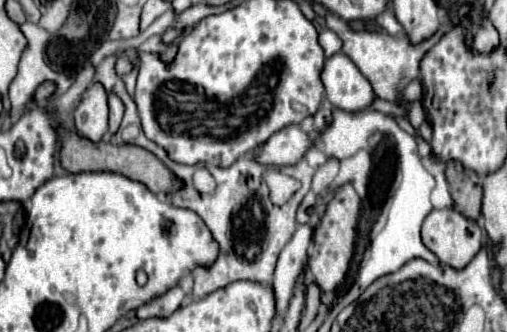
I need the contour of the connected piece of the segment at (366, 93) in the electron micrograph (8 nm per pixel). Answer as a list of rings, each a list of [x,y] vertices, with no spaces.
[[[335,53],[325,61],[321,71],[321,83],[325,87],[327,101],[343,111],[367,109],[375,99],[369,81],[343,53]]]

